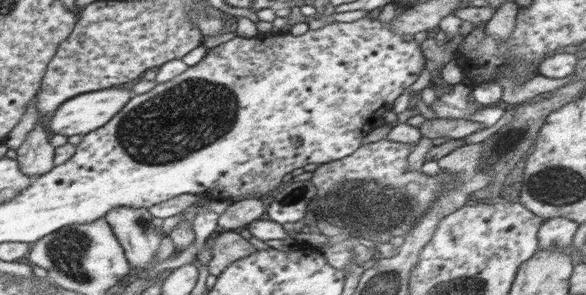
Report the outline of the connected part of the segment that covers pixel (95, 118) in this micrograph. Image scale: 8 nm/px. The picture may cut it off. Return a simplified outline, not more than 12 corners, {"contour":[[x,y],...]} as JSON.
{"contour":[[110,87],[77,95],[46,121],[51,136],[89,134],[133,98]]}

